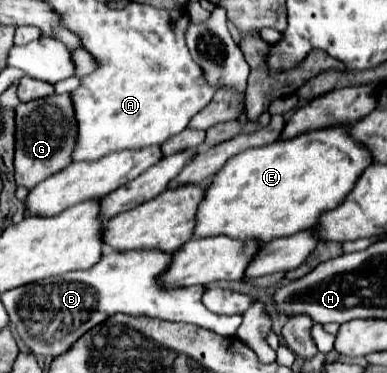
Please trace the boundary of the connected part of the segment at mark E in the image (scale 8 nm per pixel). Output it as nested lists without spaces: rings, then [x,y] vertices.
[[[347,126],[315,130],[291,140],[241,152],[211,178],[195,214],[193,238],[229,236],[267,244],[311,228],[319,214],[339,206],[361,172],[371,164],[369,152],[349,136]]]

